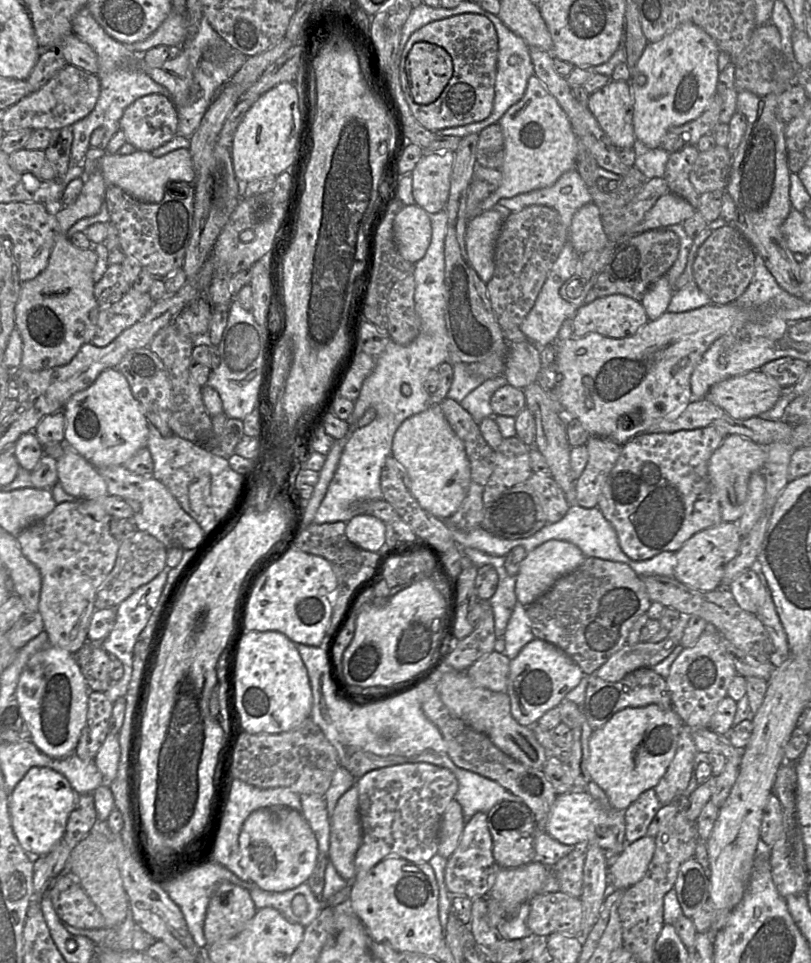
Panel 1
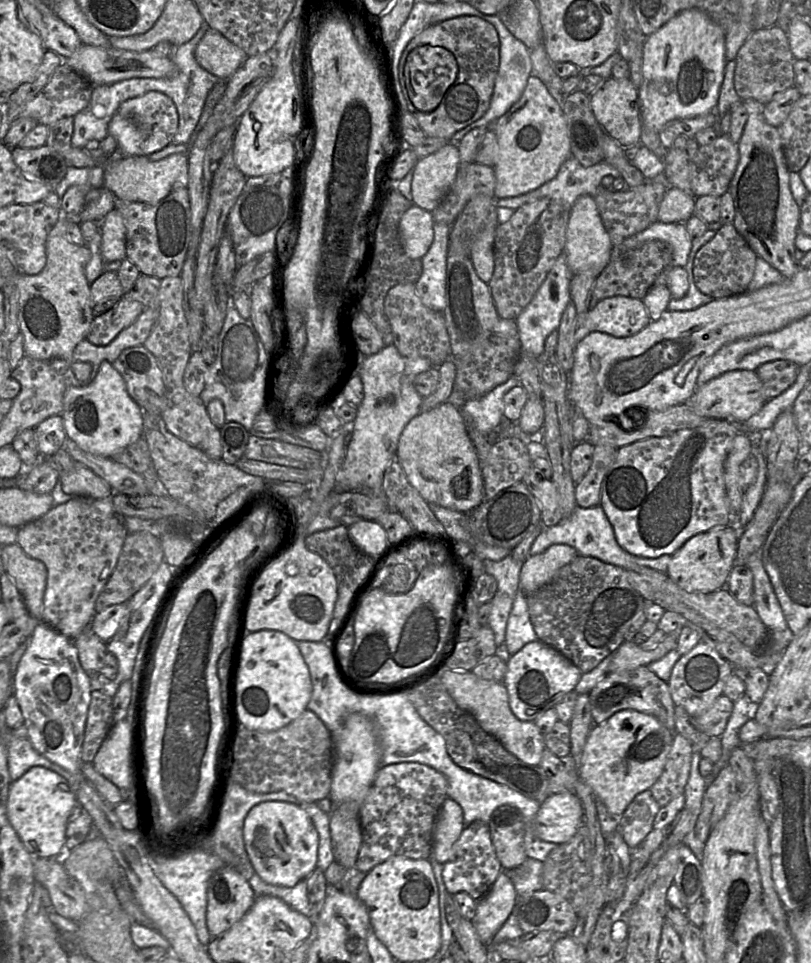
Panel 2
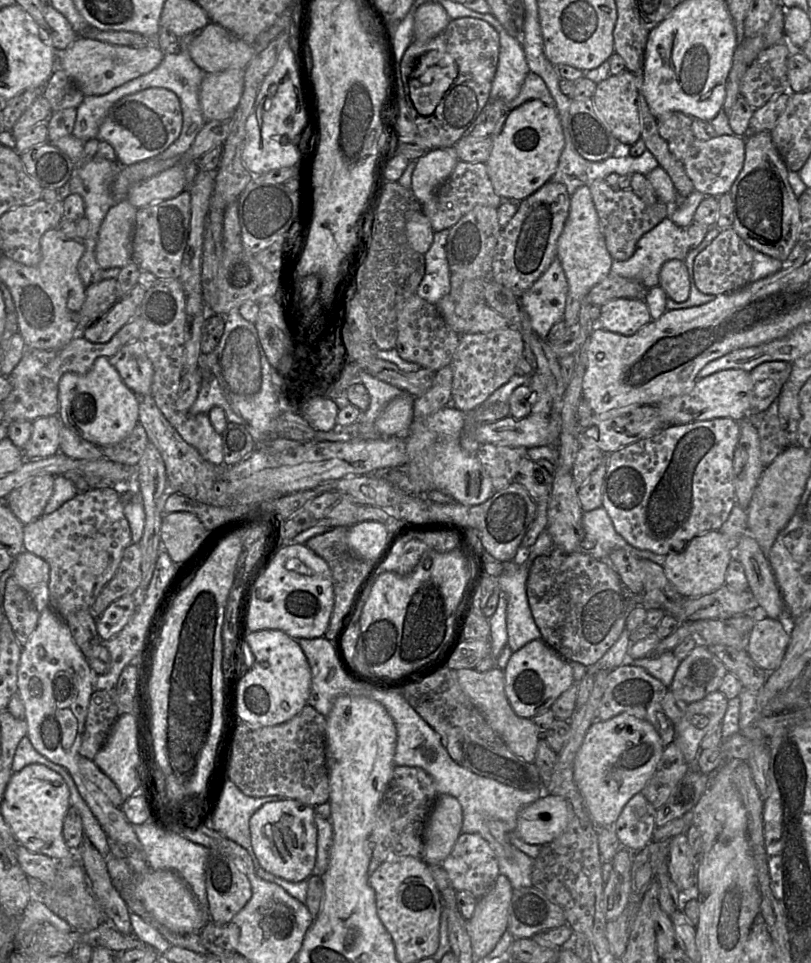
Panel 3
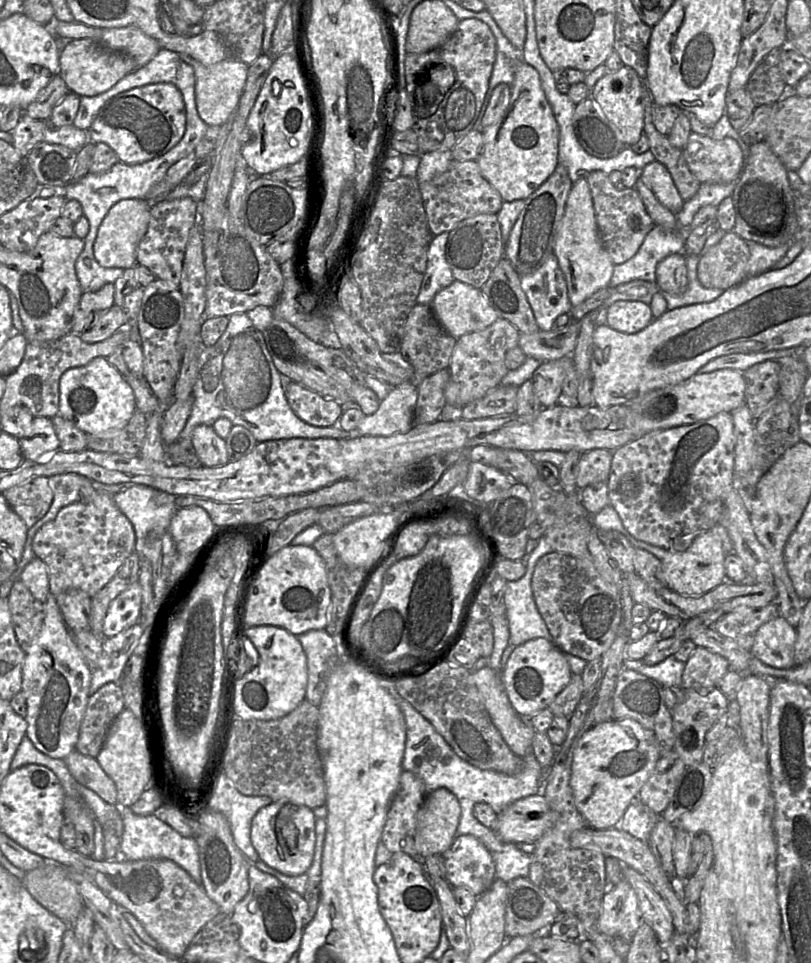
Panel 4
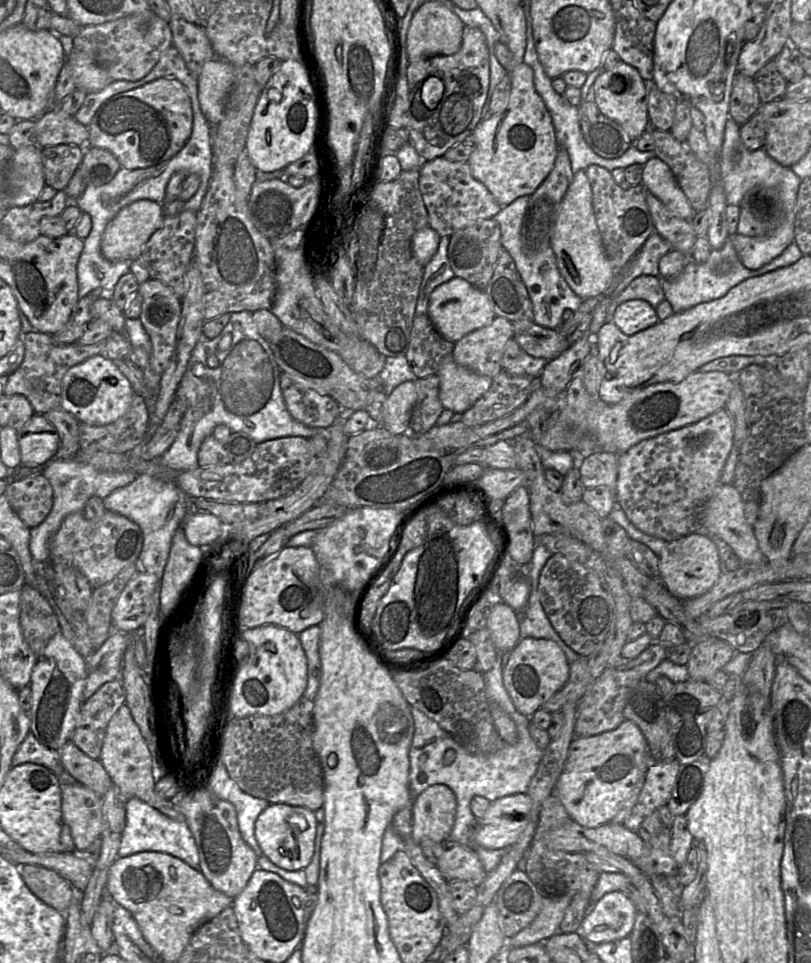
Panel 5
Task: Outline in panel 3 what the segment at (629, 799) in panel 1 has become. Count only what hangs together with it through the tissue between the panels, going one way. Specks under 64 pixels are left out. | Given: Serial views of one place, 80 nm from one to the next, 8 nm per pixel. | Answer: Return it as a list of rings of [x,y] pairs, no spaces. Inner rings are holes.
[[[626,712],[592,723],[575,757],[573,776],[597,827],[614,827],[626,803],[642,791],[654,774],[664,749],[649,722]]]

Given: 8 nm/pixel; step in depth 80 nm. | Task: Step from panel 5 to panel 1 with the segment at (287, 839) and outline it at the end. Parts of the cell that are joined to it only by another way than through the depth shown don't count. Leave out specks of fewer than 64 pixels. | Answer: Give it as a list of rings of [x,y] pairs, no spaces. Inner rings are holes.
[[[265,807],[253,811],[244,821],[243,826],[241,828],[239,835],[239,847],[242,855],[241,866],[247,871],[249,879],[253,881],[261,889],[271,892],[284,892],[296,888],[302,883],[307,882],[315,868],[316,861],[319,856],[318,842],[310,824],[305,819],[302,812],[289,807]]]

